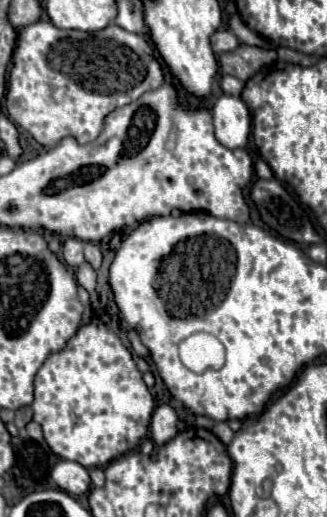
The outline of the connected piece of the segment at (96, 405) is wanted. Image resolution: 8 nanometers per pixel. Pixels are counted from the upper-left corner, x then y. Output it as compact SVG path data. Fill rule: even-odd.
M89 323L75 333L61 353L53 353L43 363L35 377L35 401L31 407L33 419L41 425L45 441L55 455L83 467L105 467L115 457L135 449L148 436L155 403L119 335L107 325Z

